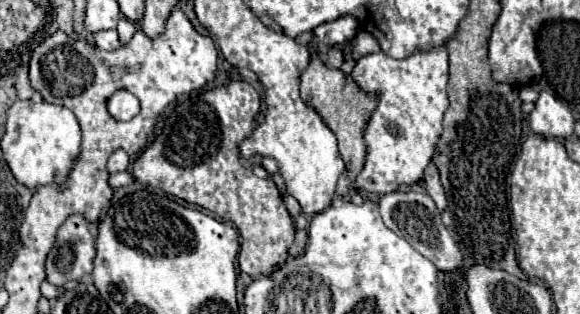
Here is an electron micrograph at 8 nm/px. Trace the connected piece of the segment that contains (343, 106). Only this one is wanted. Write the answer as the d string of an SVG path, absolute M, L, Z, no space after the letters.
M314 50L314 54L310 58L310 64L302 72L300 80L302 80L302 84L300 84L302 98L320 112L320 116L326 122L326 126L338 138L338 150L340 150L340 154L342 154L342 158L346 162L346 174L344 174L344 178L338 180L338 190L336 192L340 196L346 196L348 190L350 190L350 184L356 178L356 174L362 170L364 156L366 156L366 146L362 144L362 128L364 128L366 120L370 118L370 112L378 106L380 94L368 94L368 92L364 92L354 82L352 76L344 74L342 70L330 70L330 68L326 68L326 64L320 58L318 50Z

